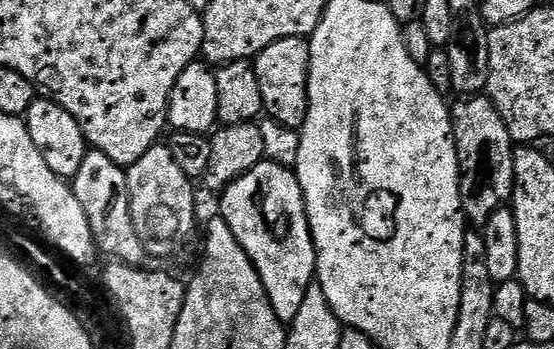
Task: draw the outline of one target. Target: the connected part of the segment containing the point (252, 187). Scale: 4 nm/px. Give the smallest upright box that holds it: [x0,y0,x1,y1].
[219,161,316,324]

